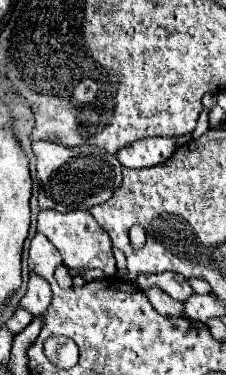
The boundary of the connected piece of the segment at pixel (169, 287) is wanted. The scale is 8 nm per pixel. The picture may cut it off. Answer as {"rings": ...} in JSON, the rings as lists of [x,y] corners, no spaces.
{"rings":[[[173,272],[155,274],[155,276],[149,276],[147,280],[137,280],[137,286],[141,290],[153,288],[153,286],[163,288],[165,294],[169,294],[173,300],[179,300],[179,302],[187,302],[193,296],[193,288],[189,286],[189,282],[183,276],[177,276]]]}

